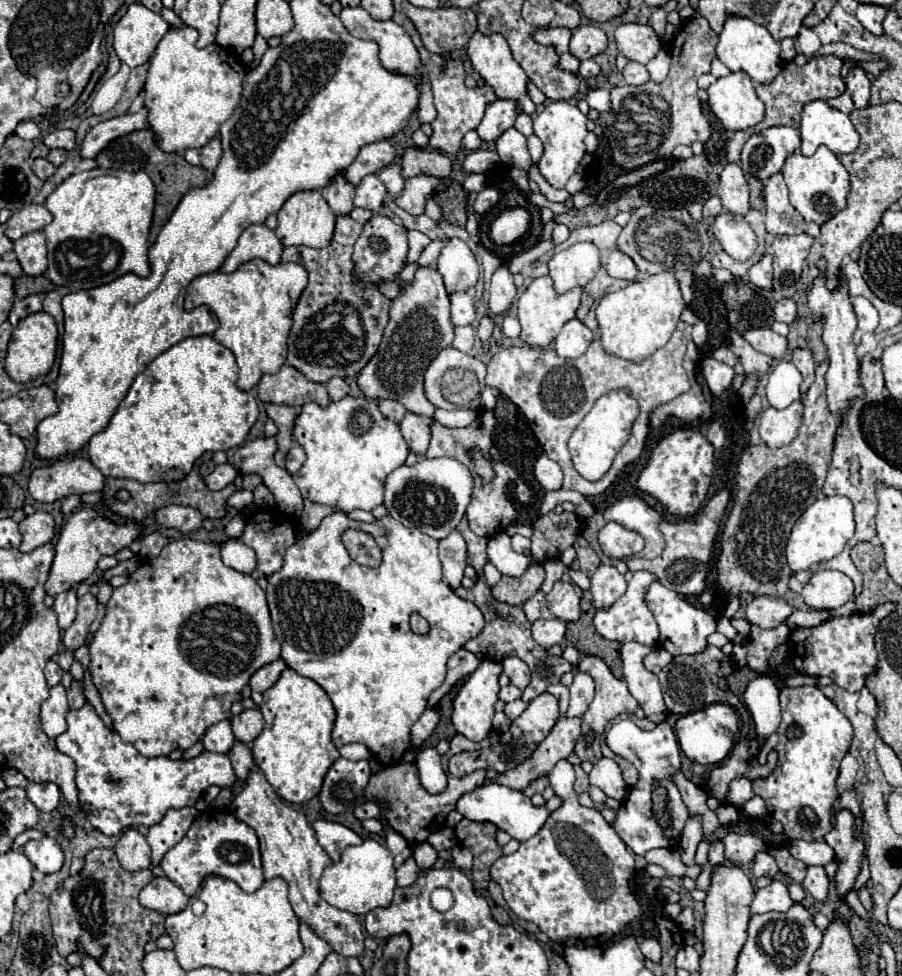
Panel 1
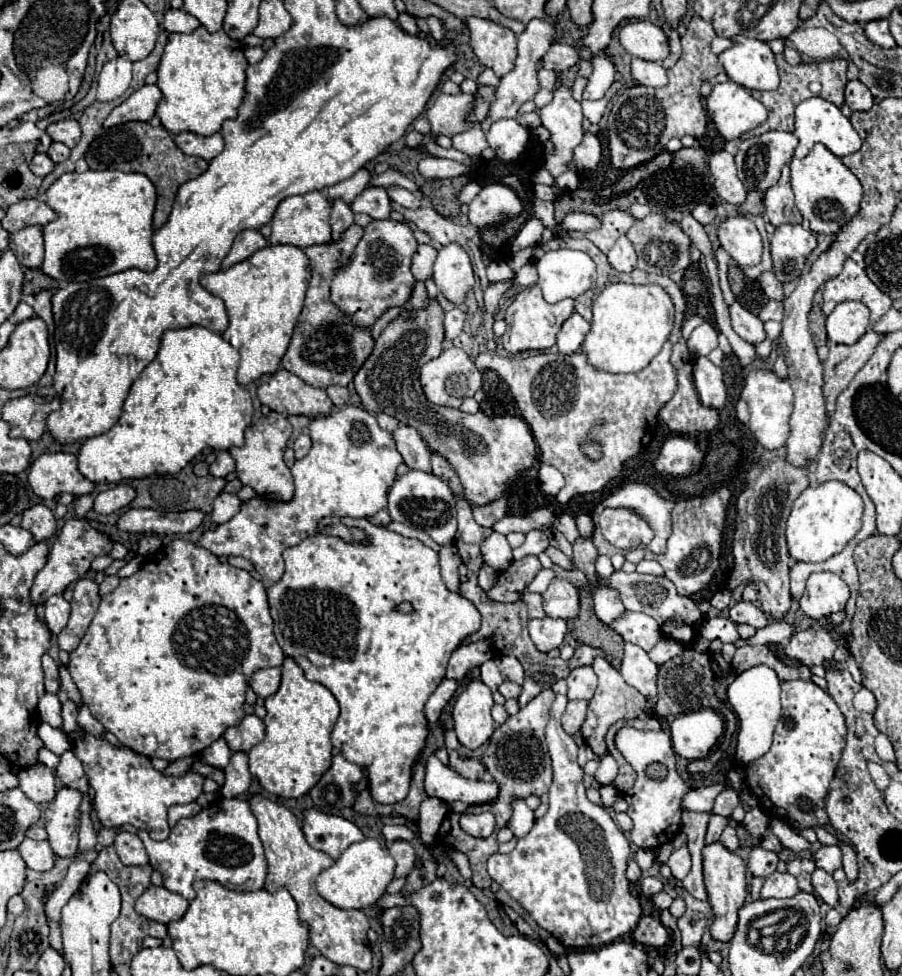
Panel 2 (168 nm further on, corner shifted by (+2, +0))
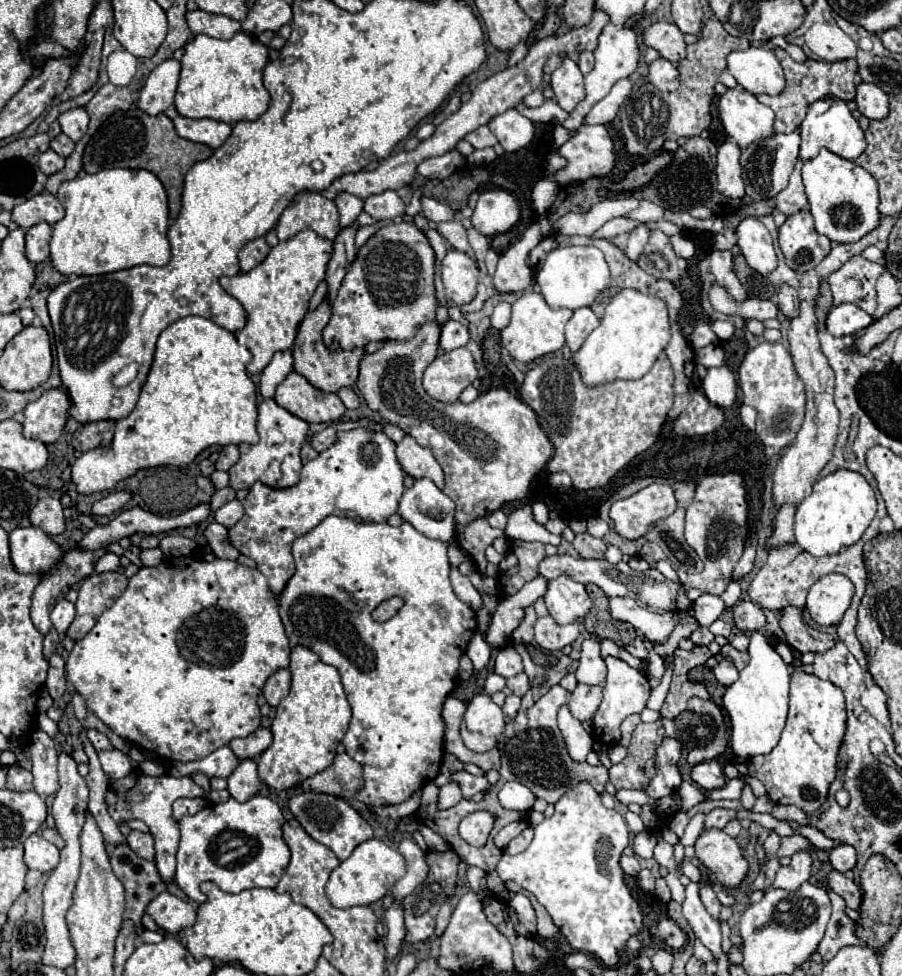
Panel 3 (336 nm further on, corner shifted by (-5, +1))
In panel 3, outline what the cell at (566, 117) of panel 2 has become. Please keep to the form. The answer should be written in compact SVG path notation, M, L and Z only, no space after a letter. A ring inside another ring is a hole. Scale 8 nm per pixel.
M564 57L562 65L552 73L550 85L556 93L558 105L568 113L572 113L576 109L576 105L580 101L584 101L584 97L586 97L584 77L582 77L578 65L570 57Z

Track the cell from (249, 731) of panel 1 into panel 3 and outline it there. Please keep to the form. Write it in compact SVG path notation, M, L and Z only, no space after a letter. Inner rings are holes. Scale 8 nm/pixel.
M258 727L254 733L242 739L232 739L228 745L234 749L238 759L256 759L272 743L272 731L268 727Z

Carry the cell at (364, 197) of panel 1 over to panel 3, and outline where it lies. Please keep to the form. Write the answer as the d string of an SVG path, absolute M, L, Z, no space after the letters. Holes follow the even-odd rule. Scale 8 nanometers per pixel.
M384 191L380 195L372 195L364 199L364 211L376 221L396 219L404 213L404 201L398 197L396 191Z

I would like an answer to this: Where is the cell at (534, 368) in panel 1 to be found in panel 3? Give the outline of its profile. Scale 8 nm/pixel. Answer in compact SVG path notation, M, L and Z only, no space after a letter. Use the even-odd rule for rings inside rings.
M662 355L642 379L588 387L570 359L548 357L526 371L520 397L536 411L554 445L548 469L566 471L576 489L594 489L604 487L634 457L654 445L674 401L674 371Z

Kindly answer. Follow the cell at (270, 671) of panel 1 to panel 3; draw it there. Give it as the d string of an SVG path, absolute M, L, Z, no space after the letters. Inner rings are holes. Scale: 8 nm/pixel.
M278 669L274 675L266 679L264 685L264 697L270 707L276 707L290 691L290 671L288 669Z

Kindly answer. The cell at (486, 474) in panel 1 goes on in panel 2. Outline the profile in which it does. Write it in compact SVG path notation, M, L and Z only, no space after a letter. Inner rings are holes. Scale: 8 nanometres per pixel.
M429 300L425 310L413 310L413 318L395 318L375 340L375 348L353 378L355 390L367 412L385 412L399 422L417 428L431 452L443 456L459 474L463 498L473 506L485 506L501 498L513 480L537 458L535 438L523 418L487 416L481 410L465 414L455 408L439 408L425 398L419 384L419 368L443 352L443 308Z

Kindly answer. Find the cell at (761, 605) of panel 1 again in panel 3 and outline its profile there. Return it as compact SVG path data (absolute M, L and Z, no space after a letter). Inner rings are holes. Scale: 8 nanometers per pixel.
M742 599L732 607L734 623L740 631L758 631L766 625L766 615L760 605L752 603L750 599Z

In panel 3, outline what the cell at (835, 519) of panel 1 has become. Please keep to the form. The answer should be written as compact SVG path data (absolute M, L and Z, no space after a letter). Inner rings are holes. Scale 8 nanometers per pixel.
M838 469L818 479L812 495L798 505L794 517L796 543L814 557L836 555L842 547L854 545L864 535L874 515L876 515L876 495L872 487L866 483L866 479L856 471Z

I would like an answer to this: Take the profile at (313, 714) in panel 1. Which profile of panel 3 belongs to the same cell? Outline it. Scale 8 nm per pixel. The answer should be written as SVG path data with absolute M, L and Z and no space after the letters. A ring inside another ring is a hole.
M294 647L290 655L290 673L290 693L276 707L276 717L272 721L274 743L258 757L260 779L278 791L292 789L332 765L336 747L340 745L352 715L338 671L322 663L314 651Z

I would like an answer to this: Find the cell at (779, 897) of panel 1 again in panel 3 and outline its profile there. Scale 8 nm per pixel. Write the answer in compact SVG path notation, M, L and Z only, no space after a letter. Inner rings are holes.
M798 851L798 853L792 855L792 861L790 861L788 867L780 867L778 869L772 887L784 889L784 891L790 891L792 893L802 883L806 883L810 879L810 871L812 871L810 851Z

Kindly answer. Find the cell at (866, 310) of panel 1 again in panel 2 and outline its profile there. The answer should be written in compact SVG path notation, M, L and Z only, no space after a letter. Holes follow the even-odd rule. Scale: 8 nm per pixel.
M841 302L827 316L827 338L835 344L855 344L869 328L869 310L861 302Z

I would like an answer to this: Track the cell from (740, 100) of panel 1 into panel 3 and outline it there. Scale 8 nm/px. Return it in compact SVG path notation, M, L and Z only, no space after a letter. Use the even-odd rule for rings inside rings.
M742 87L728 89L718 103L720 119L726 133L744 149L746 145L772 135L774 111L762 105Z

